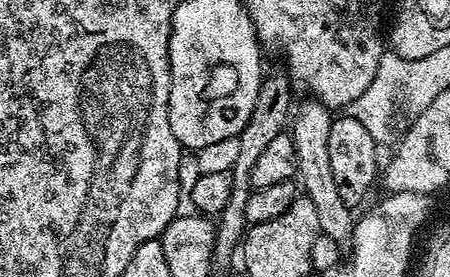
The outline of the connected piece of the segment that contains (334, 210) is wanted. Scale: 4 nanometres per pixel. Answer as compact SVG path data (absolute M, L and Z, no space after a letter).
M309 100L311 101L301 106L300 109L298 106L294 110L293 120L289 125L289 134L292 137L293 146L296 148L298 161L297 181L304 194L313 201L320 234L333 239L340 247L345 247L350 244L355 217L351 215L350 206L342 202L334 182L333 171L330 170L329 127L333 120L333 113L327 106L320 104L318 100Z

